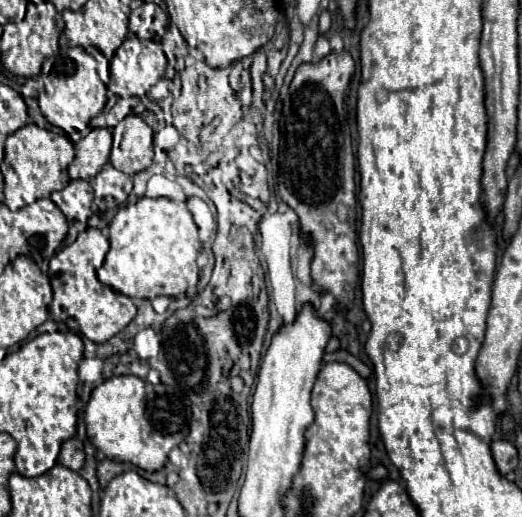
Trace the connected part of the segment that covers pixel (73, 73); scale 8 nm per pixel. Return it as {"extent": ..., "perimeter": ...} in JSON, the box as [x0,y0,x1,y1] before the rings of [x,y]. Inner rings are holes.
{"extent":[37,47,110,143],"perimeter":[[[83,47],[61,49],[53,57],[53,65],[47,71],[43,65],[41,75],[37,77],[37,102],[45,119],[62,129],[76,143],[91,130],[90,121],[101,113],[107,102],[107,85],[110,81],[109,60],[103,55],[94,57]]]}

